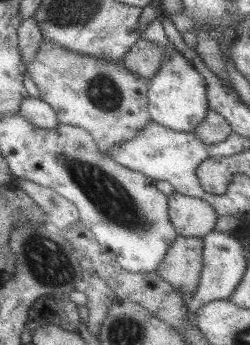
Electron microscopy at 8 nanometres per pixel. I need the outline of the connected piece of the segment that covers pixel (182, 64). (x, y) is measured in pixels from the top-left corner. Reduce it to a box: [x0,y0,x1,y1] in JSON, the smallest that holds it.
[143,17,208,132]

